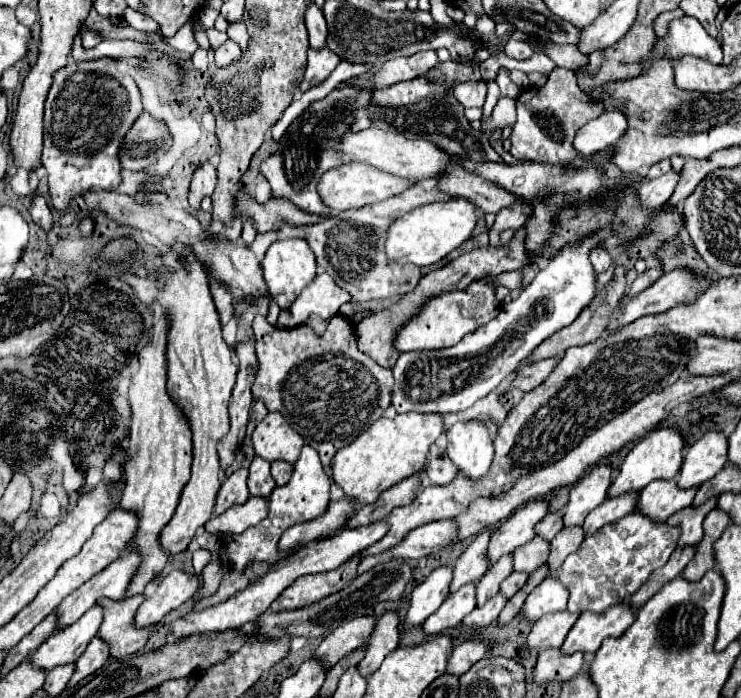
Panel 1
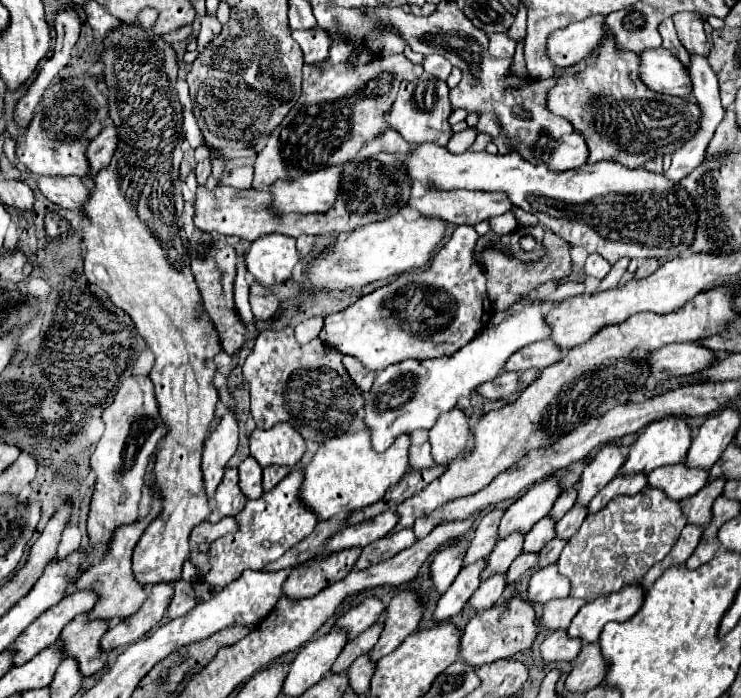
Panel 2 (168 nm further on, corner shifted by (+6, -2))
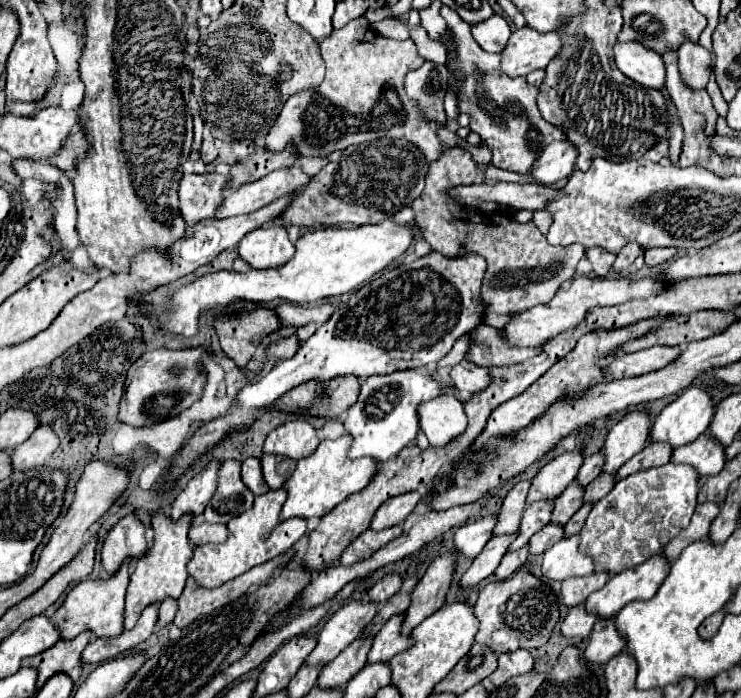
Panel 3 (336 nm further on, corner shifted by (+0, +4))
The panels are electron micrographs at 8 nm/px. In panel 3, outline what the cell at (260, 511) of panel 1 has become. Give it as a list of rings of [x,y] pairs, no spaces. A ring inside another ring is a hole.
[[[193,523],[189,529],[189,541],[193,545],[207,545],[207,543],[223,543],[227,539],[227,525],[211,525],[211,523]]]

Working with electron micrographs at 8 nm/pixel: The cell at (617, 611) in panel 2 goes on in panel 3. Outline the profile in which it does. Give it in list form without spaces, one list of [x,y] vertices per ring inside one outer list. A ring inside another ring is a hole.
[[[659,553],[639,567],[611,577],[607,585],[603,585],[603,589],[587,597],[585,607],[589,613],[599,615],[601,619],[613,617],[631,601],[651,599],[661,587],[661,581],[665,581],[669,569],[671,563],[667,561],[667,557],[663,557],[663,553]]]

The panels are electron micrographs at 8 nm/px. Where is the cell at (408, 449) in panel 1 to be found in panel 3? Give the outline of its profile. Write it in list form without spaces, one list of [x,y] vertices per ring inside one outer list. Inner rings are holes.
[[[343,435],[335,441],[321,441],[315,453],[309,457],[303,457],[297,463],[297,469],[293,475],[285,481],[285,491],[287,491],[287,501],[281,509],[281,521],[289,517],[301,517],[301,519],[311,519],[311,517],[323,517],[331,509],[335,509],[341,501],[345,501],[349,495],[357,493],[359,489],[365,489],[369,481],[373,479],[377,471],[377,463],[369,457],[363,459],[347,459],[347,451],[351,445],[351,437]]]

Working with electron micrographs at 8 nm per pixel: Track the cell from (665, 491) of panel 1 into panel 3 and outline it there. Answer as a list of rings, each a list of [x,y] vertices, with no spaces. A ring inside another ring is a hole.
[[[703,433],[691,445],[675,449],[671,461],[693,465],[699,475],[715,475],[725,465],[725,447],[709,433]]]

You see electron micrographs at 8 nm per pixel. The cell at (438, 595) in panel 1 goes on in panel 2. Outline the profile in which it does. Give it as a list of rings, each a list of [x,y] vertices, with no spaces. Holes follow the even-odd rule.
[[[459,541],[455,545],[441,549],[435,555],[435,559],[429,567],[429,573],[431,573],[431,581],[435,585],[435,591],[439,595],[443,595],[451,587],[451,583],[455,581],[455,575],[461,571],[461,561],[463,561],[465,549],[467,549],[467,541]]]

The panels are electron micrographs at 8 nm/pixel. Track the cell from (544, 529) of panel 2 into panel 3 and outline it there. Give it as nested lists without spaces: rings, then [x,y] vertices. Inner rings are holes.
[[[571,481],[567,485],[567,489],[557,497],[551,521],[559,523],[559,525],[565,525],[579,511],[579,507],[583,505],[583,493],[585,493],[585,489],[575,485],[575,481]]]

